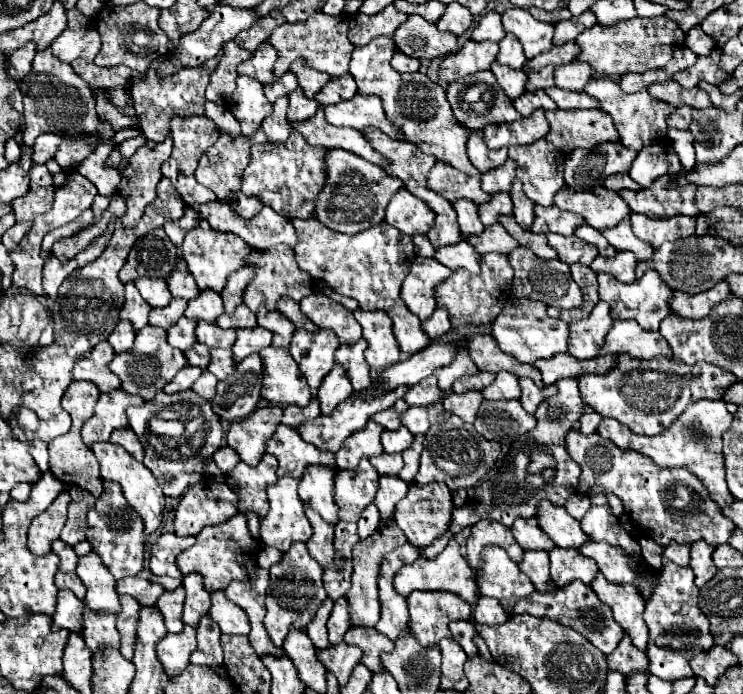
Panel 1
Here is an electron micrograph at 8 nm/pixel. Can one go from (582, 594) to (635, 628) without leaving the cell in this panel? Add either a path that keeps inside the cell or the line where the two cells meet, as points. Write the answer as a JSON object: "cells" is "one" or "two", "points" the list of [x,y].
{"cells":"two","points":[[590,585],[596,596],[612,610],[614,620],[620,624],[621,629],[625,633]]}

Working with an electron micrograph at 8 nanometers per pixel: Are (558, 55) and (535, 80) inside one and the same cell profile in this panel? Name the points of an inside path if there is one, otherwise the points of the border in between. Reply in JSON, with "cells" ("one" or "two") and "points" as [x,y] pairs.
{"cells":"two","points":[[527,63],[529,64],[529,67],[531,67],[532,70],[541,70],[544,66],[549,65],[555,67]]}

